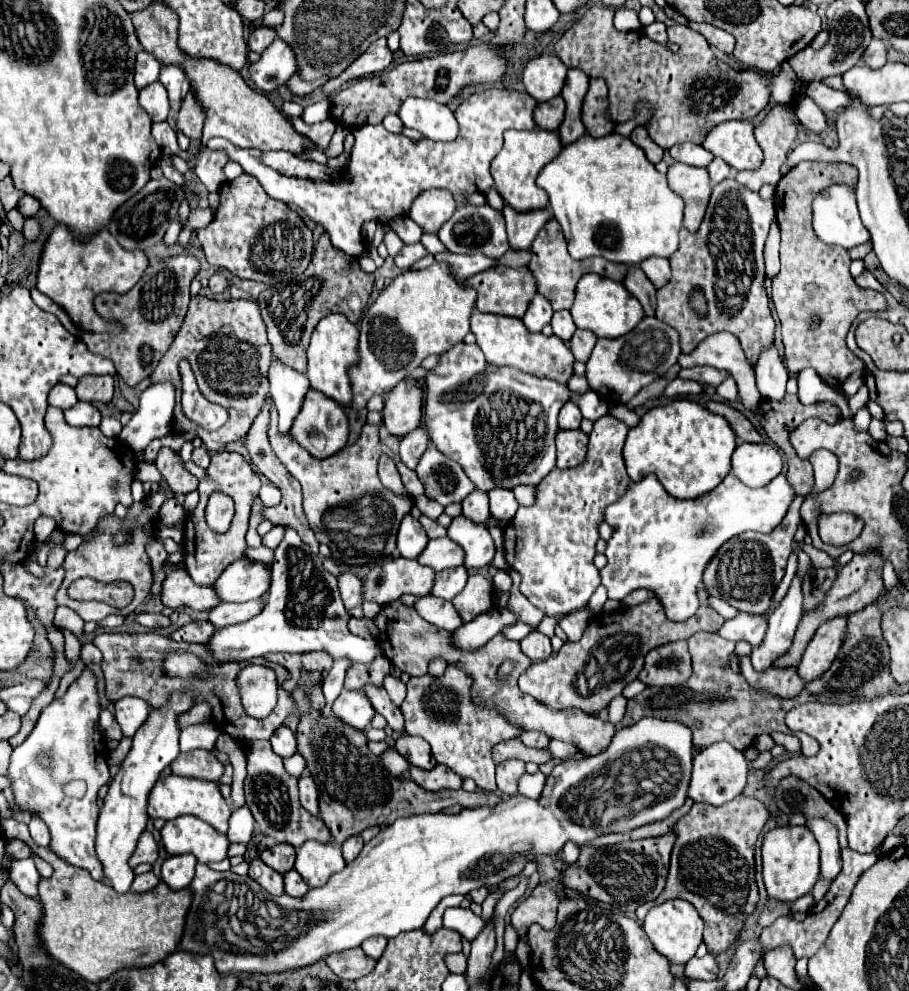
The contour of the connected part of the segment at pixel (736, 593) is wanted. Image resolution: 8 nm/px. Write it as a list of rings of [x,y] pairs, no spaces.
[[[797,495],[789,505],[789,511],[783,517],[783,521],[771,533],[747,531],[723,543],[719,551],[713,555],[713,559],[707,563],[703,573],[703,583],[707,593],[727,601],[739,611],[747,611],[747,613],[767,611],[771,607],[773,591],[781,581],[781,577],[785,575],[787,557],[793,551],[793,535],[797,531],[797,525],[801,523],[799,517],[801,503],[803,503],[803,495]]]

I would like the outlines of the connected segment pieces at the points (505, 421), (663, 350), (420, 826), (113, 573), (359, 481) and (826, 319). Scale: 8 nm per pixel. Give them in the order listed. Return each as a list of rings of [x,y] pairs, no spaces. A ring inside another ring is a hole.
[[[457,343],[441,355],[441,361],[425,377],[425,427],[435,447],[457,461],[465,475],[481,491],[495,487],[513,489],[515,485],[537,485],[555,467],[555,435],[559,431],[557,413],[569,401],[567,385],[551,379],[539,379],[511,367],[489,365],[477,345]]]
[[[645,317],[633,331],[631,331],[631,353],[629,353],[629,335],[617,339],[597,339],[597,345],[585,363],[587,371],[585,377],[589,387],[597,391],[609,403],[627,403],[633,395],[639,393],[641,387],[649,385],[657,377],[665,375],[669,367],[677,363],[681,355],[679,337],[673,327],[659,321],[657,317]]]
[[[645,717],[631,727],[619,729],[603,753],[583,759],[571,757],[555,765],[553,773],[545,779],[547,791],[539,799],[517,793],[499,801],[495,807],[463,809],[457,815],[411,815],[395,821],[381,829],[353,863],[347,863],[345,869],[335,873],[323,887],[309,889],[303,897],[289,897],[285,893],[275,897],[251,877],[241,877],[233,871],[219,873],[199,863],[187,887],[193,899],[179,947],[189,953],[211,955],[215,969],[223,975],[285,973],[313,965],[331,953],[359,947],[369,937],[383,935],[389,939],[403,931],[421,929],[443,897],[453,893],[467,895],[479,887],[495,887],[503,879],[519,875],[529,863],[527,855],[533,855],[535,861],[539,855],[557,855],[569,839],[581,847],[607,833],[625,833],[667,819],[675,809],[683,807],[687,799],[693,753],[693,733],[687,725]],[[625,805],[629,805],[633,813],[625,813]]]
[[[143,499],[143,501],[137,501],[137,503],[133,503],[129,507],[125,519],[119,519],[113,513],[105,515],[97,523],[97,527],[95,527],[95,537],[89,539],[89,541],[85,541],[85,543],[81,543],[75,551],[67,553],[65,563],[63,563],[65,579],[63,579],[63,583],[61,583],[61,587],[59,587],[57,595],[55,595],[57,605],[65,605],[65,607],[73,609],[83,621],[101,621],[101,619],[105,619],[109,615],[131,615],[147,599],[147,595],[151,591],[151,577],[153,577],[153,573],[151,573],[151,561],[149,561],[149,555],[147,555],[147,543],[149,543],[149,533],[147,531],[149,531],[149,527],[137,523],[137,517],[145,511],[145,507],[147,505],[145,505],[145,499]],[[123,527],[133,527],[131,539],[127,543],[123,543],[123,545],[117,545],[115,543],[115,535]],[[79,577],[93,577],[93,579],[97,579],[101,583],[115,583],[115,581],[131,583],[133,589],[135,589],[135,597],[123,609],[111,607],[111,605],[101,603],[101,601],[71,601],[71,599],[65,599],[65,591],[69,587],[69,583],[75,581],[75,579],[79,579]]]
[[[267,397],[267,403],[271,405],[271,421],[267,431],[269,443],[279,461],[301,483],[305,501],[303,509],[307,521],[315,531],[317,541],[325,543],[331,549],[331,559],[339,565],[363,567],[379,561],[381,557],[391,557],[395,551],[399,523],[409,513],[411,499],[393,495],[379,481],[377,475],[377,459],[381,455],[379,429],[367,423],[355,445],[343,447],[333,457],[315,459],[303,447],[299,447],[289,435],[285,437],[279,435],[277,409],[271,397]],[[359,511],[373,511],[373,513],[365,515]]]
[[[805,161],[795,165],[781,177],[775,191],[777,223],[781,229],[781,271],[773,279],[771,297],[781,321],[785,365],[791,373],[811,367],[819,377],[839,389],[845,379],[855,371],[865,371],[865,363],[849,351],[845,337],[851,323],[863,311],[885,311],[887,299],[879,291],[861,289],[849,273],[851,259],[845,249],[823,245],[811,227],[811,201],[815,195],[831,185],[857,185],[857,169],[847,163],[813,163]],[[817,315],[819,323],[811,327],[811,317]]]

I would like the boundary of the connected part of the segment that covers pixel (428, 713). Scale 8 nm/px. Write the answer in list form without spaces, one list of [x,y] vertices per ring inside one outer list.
[[[453,665],[447,667],[447,673],[441,679],[435,679],[431,675],[411,677],[407,681],[407,697],[401,705],[405,731],[407,735],[423,737],[431,745],[437,763],[447,765],[463,779],[473,779],[479,789],[495,793],[497,783],[491,749],[499,741],[517,737],[521,729],[511,725],[493,709],[475,707],[471,703],[471,683],[473,679]]]

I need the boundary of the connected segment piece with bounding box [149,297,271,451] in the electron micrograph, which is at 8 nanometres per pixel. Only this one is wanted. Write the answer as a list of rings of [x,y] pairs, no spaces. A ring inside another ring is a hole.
[[[193,297],[189,303],[187,317],[185,317],[173,345],[163,355],[157,369],[149,375],[149,381],[151,383],[169,381],[177,389],[177,403],[175,403],[173,423],[171,423],[173,431],[179,435],[185,435],[193,429],[203,439],[203,443],[209,451],[217,451],[231,441],[243,439],[243,435],[247,435],[249,427],[253,425],[255,417],[259,415],[259,411],[265,403],[265,397],[269,393],[269,383],[267,383],[269,363],[271,363],[271,345],[267,341],[259,305],[253,299],[249,299],[249,301],[247,299],[215,301],[209,297]],[[181,357],[189,359],[191,369],[197,377],[199,391],[211,403],[221,403],[229,411],[229,421],[221,429],[217,429],[217,431],[195,429],[195,425],[191,425],[183,417],[181,403],[179,403],[181,381],[179,381],[179,371],[177,371],[177,363]]]

